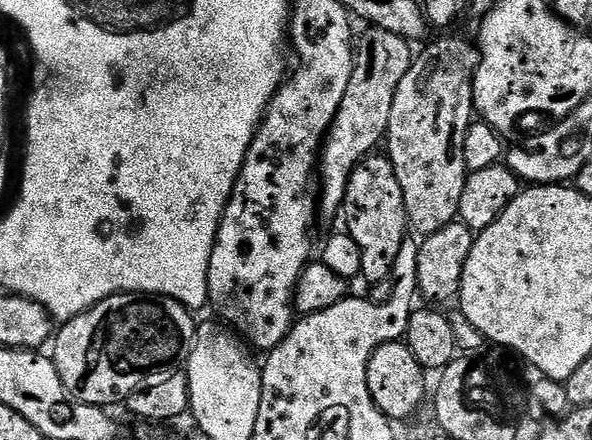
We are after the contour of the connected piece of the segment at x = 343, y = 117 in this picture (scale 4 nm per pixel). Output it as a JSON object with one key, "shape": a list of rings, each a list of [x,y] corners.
{"shape":[[[371,29],[370,43],[366,51],[357,55],[352,80],[348,80],[348,88],[344,98],[340,100],[340,108],[332,120],[330,130],[326,133],[320,151],[320,161],[316,167],[317,177],[322,178],[322,199],[317,199],[316,206],[322,209],[326,218],[338,218],[344,196],[348,192],[348,180],[363,158],[370,157],[383,145],[388,132],[388,116],[392,114],[392,100],[396,98],[396,88],[400,88],[400,80],[413,64],[416,54],[411,43],[405,38],[396,36],[387,30]]]}

